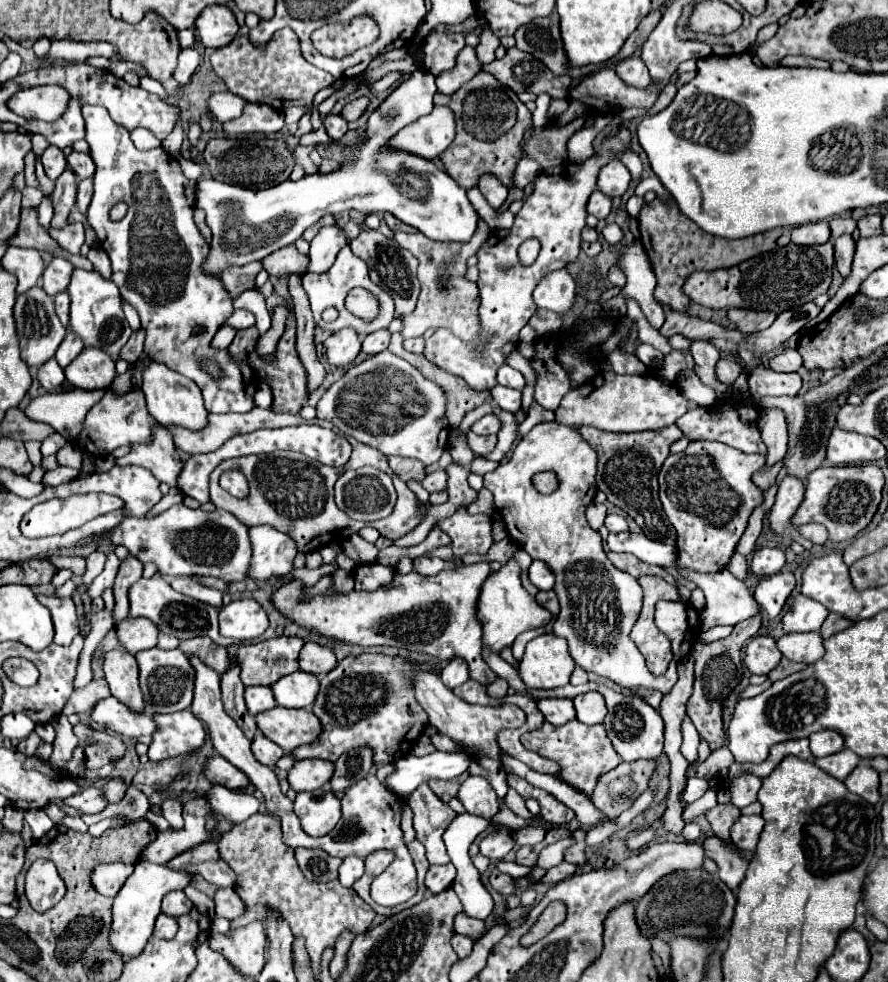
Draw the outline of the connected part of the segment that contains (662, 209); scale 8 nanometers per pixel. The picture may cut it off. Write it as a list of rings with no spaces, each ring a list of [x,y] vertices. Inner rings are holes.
[[[659,197],[651,203],[643,203],[639,211],[639,231],[641,231],[641,243],[651,259],[653,271],[657,278],[657,287],[654,296],[661,305],[669,305],[673,311],[685,313],[689,309],[689,297],[681,291],[687,277],[695,271],[715,271],[725,267],[735,267],[755,255],[761,255],[765,251],[771,251],[775,247],[775,241],[779,239],[783,229],[773,229],[769,233],[751,235],[745,239],[729,241],[723,237],[715,237],[705,233],[701,227],[697,227],[691,219],[681,215],[679,207],[673,199],[661,201]]]

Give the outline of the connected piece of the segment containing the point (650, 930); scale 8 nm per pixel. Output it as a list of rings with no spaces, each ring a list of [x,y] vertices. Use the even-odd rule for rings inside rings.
[[[705,869],[693,871],[675,871],[663,877],[649,893],[637,901],[637,923],[645,937],[657,935],[663,941],[669,941],[671,935],[723,935],[731,925],[735,911],[735,893],[717,877]]]

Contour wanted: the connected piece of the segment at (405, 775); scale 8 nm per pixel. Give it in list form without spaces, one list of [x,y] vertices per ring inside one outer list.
[[[435,751],[425,757],[403,755],[395,763],[395,773],[389,775],[387,787],[393,793],[413,793],[421,783],[429,779],[453,779],[467,771],[467,755],[463,751]]]

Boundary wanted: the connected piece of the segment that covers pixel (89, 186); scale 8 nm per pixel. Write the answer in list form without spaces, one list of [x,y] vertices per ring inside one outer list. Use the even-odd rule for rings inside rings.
[[[89,177],[85,181],[79,181],[79,187],[77,187],[77,209],[81,213],[87,213],[91,197],[93,197],[93,179]]]

